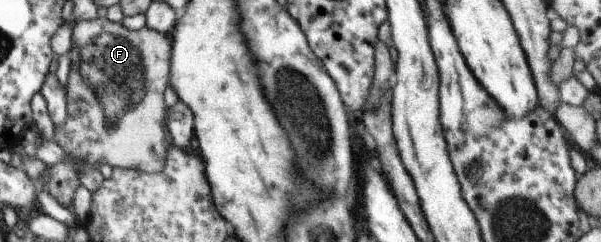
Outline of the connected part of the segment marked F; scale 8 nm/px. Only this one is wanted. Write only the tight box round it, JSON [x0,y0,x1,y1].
[44,18,172,208]

